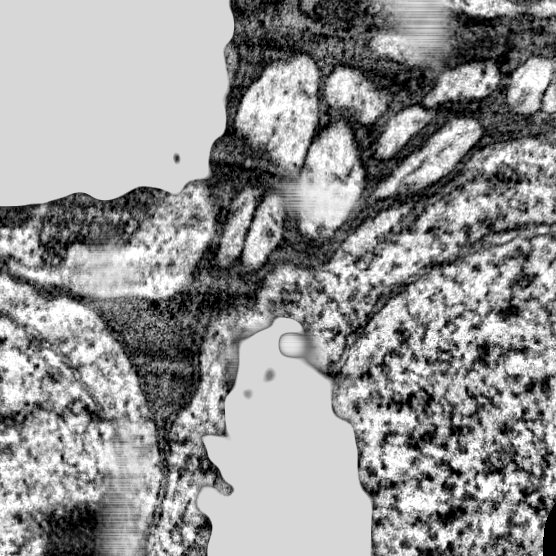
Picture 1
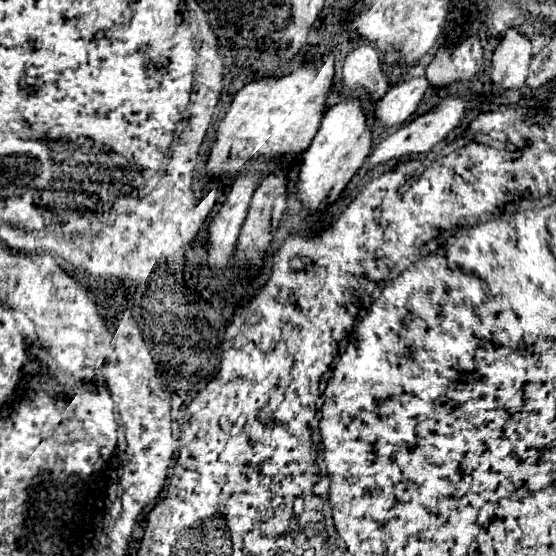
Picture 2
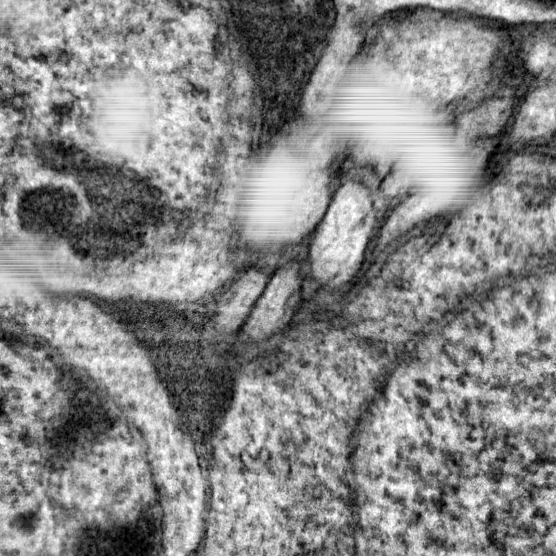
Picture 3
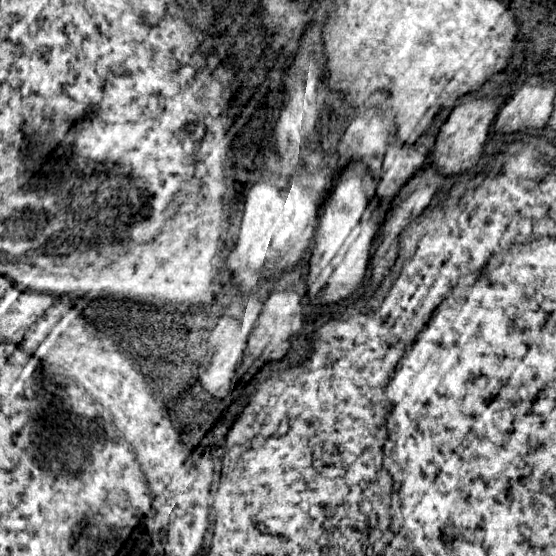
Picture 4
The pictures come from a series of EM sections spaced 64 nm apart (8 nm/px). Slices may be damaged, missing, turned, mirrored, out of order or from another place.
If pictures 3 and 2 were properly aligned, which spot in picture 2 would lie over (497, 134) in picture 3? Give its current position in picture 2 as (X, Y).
(467, 96)

